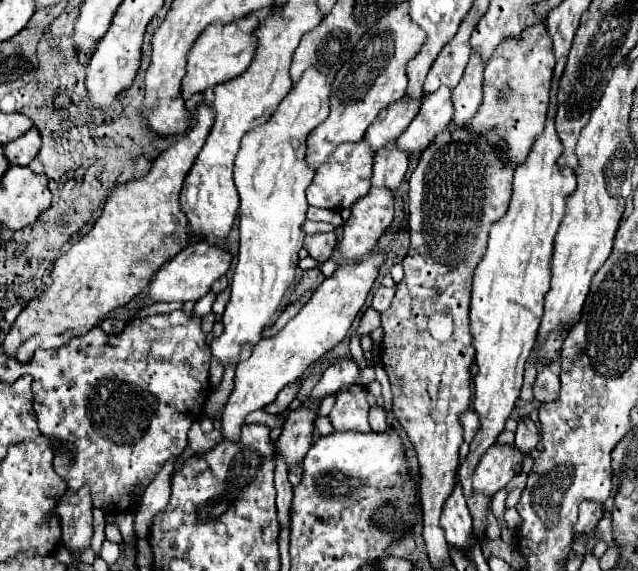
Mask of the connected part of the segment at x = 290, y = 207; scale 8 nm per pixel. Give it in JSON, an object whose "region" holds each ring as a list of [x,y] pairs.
{"region":[[[306,69],[300,81],[292,87],[292,91],[278,105],[278,109],[270,115],[270,119],[262,127],[254,127],[242,137],[240,151],[234,161],[234,183],[240,193],[240,253],[238,253],[238,265],[234,271],[232,287],[230,287],[232,297],[222,317],[224,333],[210,343],[212,355],[218,357],[222,363],[230,359],[238,361],[242,343],[248,341],[258,343],[262,339],[260,337],[262,329],[276,321],[282,309],[282,297],[286,295],[288,287],[294,283],[298,251],[302,249],[304,243],[302,225],[306,221],[306,209],[308,209],[306,189],[316,175],[316,169],[312,169],[306,161],[306,149],[308,149],[306,139],[310,131],[328,117],[330,93],[332,93],[332,85],[328,83],[326,75],[318,73],[316,69]]]}

